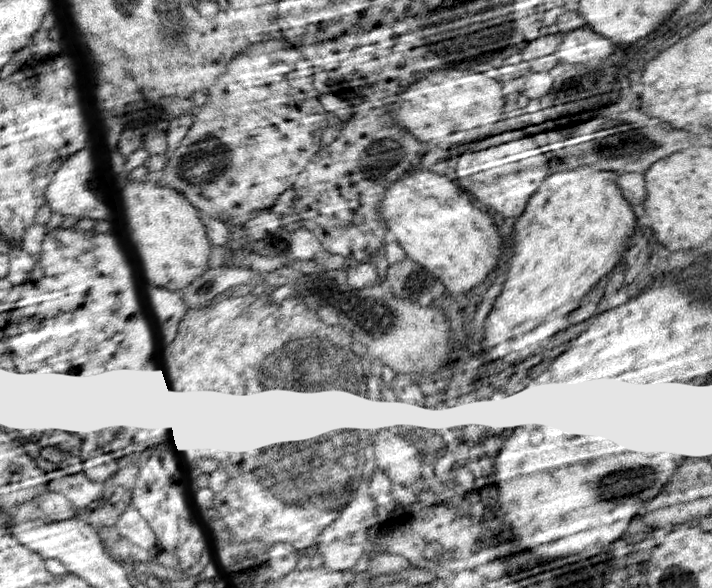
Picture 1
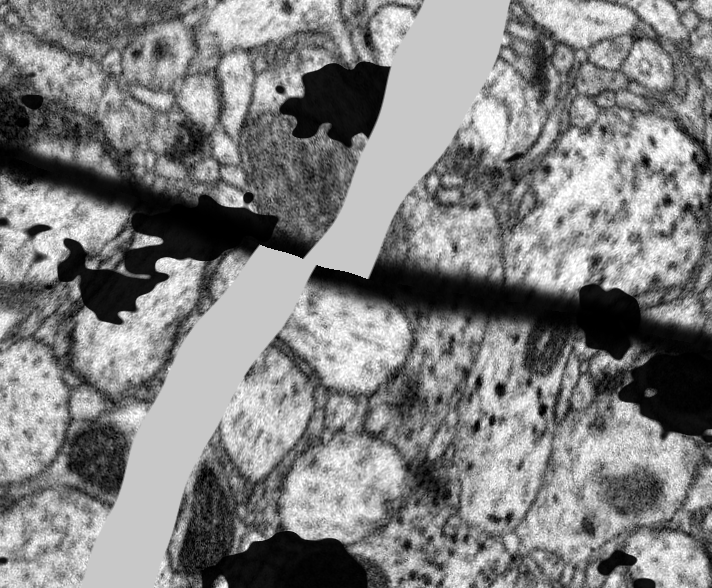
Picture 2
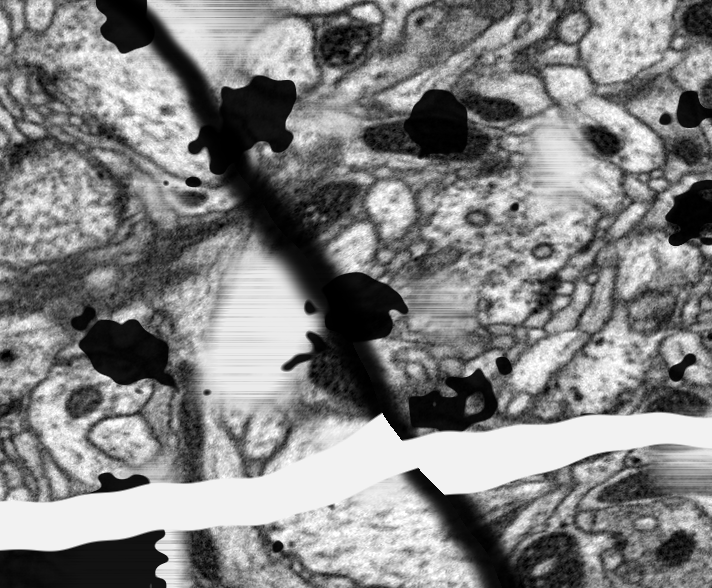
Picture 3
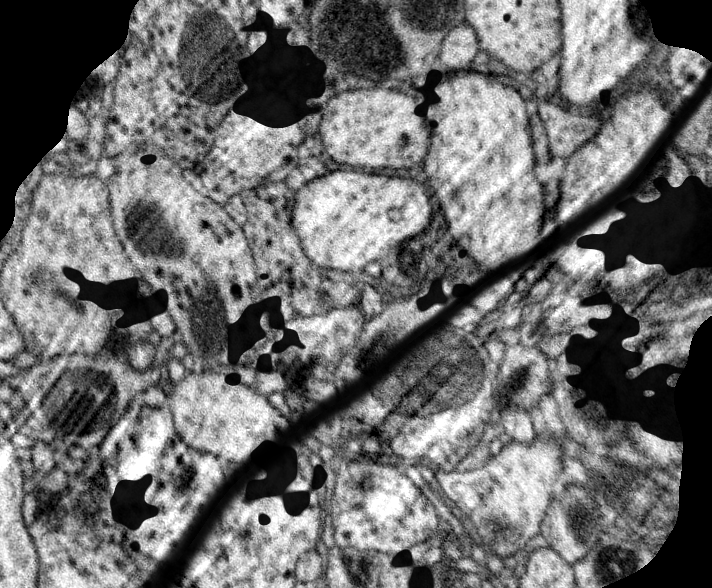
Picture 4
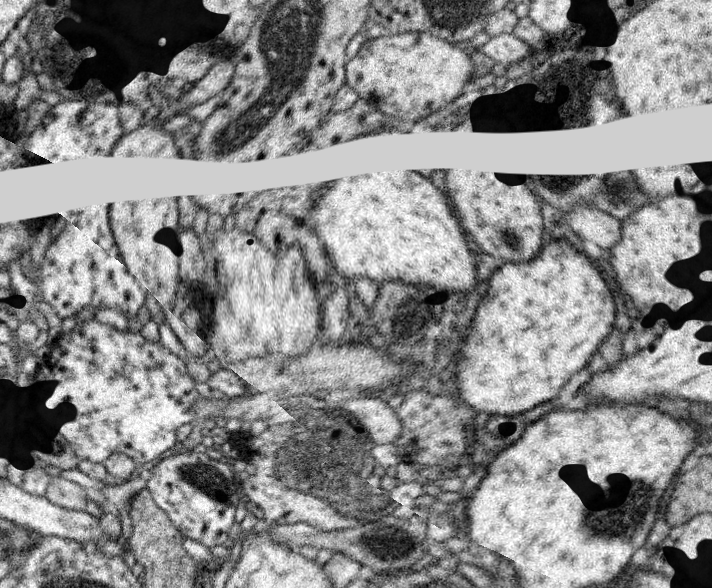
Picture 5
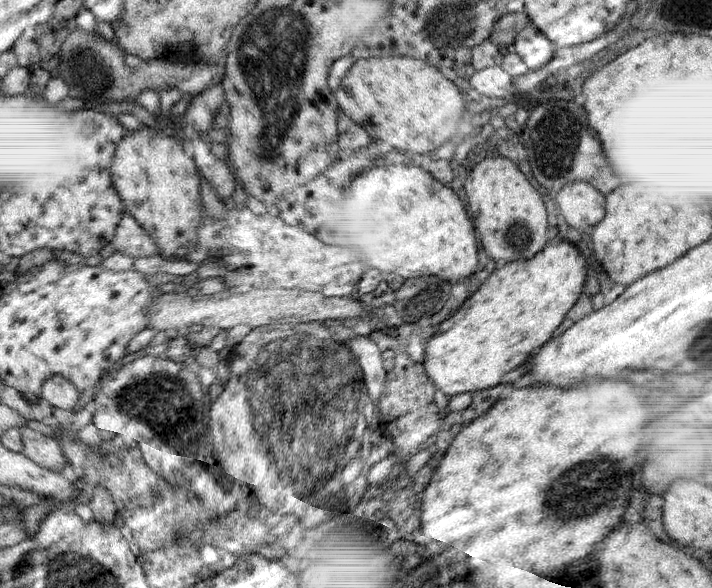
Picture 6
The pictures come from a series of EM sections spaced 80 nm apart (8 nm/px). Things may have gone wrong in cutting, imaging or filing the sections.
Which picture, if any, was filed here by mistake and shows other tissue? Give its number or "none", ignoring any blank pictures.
3

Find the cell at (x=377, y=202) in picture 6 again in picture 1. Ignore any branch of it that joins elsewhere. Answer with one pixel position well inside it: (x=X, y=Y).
(x=435, y=222)

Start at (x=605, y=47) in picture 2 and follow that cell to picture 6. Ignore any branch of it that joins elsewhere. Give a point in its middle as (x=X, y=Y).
(x=48, y=453)

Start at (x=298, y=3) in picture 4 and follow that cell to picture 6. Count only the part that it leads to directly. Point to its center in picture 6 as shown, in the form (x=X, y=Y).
(x=535, y=51)

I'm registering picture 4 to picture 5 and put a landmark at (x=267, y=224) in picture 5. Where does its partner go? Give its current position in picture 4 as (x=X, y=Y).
(x=291, y=303)

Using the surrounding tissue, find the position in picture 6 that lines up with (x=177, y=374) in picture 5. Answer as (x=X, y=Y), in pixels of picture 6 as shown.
(x=146, y=285)

